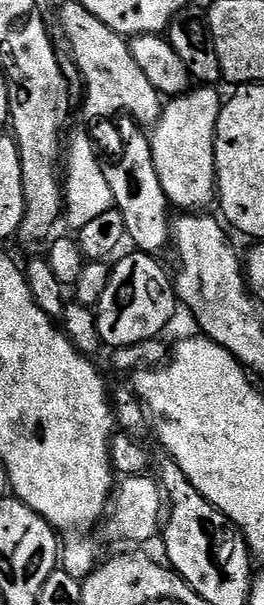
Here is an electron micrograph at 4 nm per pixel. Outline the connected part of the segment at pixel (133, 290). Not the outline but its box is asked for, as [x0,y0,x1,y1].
[95,251,179,350]

